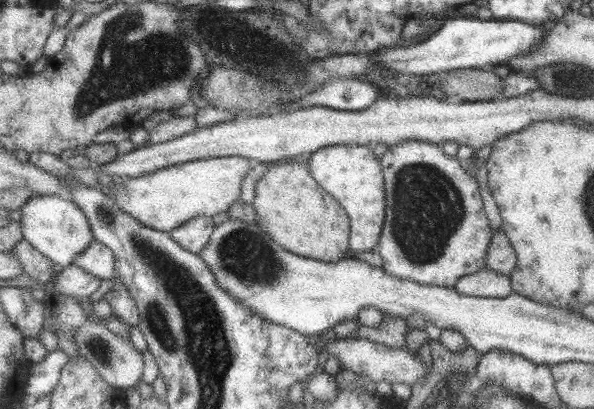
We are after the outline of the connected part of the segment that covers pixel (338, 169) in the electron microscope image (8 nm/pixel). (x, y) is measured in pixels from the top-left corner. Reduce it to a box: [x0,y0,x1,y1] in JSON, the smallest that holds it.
[307,145,387,252]

